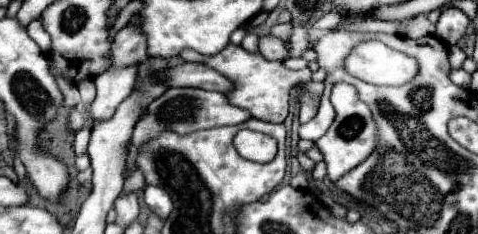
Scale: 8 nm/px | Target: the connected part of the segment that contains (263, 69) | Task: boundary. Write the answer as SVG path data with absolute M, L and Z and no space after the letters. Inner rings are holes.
M227 45L227 49L223 49L221 53L215 53L213 57L195 53L193 49L183 49L181 59L191 61L191 63L201 63L209 69L215 69L223 77L227 77L233 83L233 89L227 93L227 99L231 105L247 109L251 113L251 117L255 117L255 119L271 119L273 117L271 113L275 113L275 119L279 119L279 123L283 123L285 117L289 115L289 101L291 101L289 89L293 89L301 82L311 81L313 74L308 67L299 71L291 71L283 63L267 61L261 55L249 53L237 45ZM283 93L287 93L287 95L283 95Z

